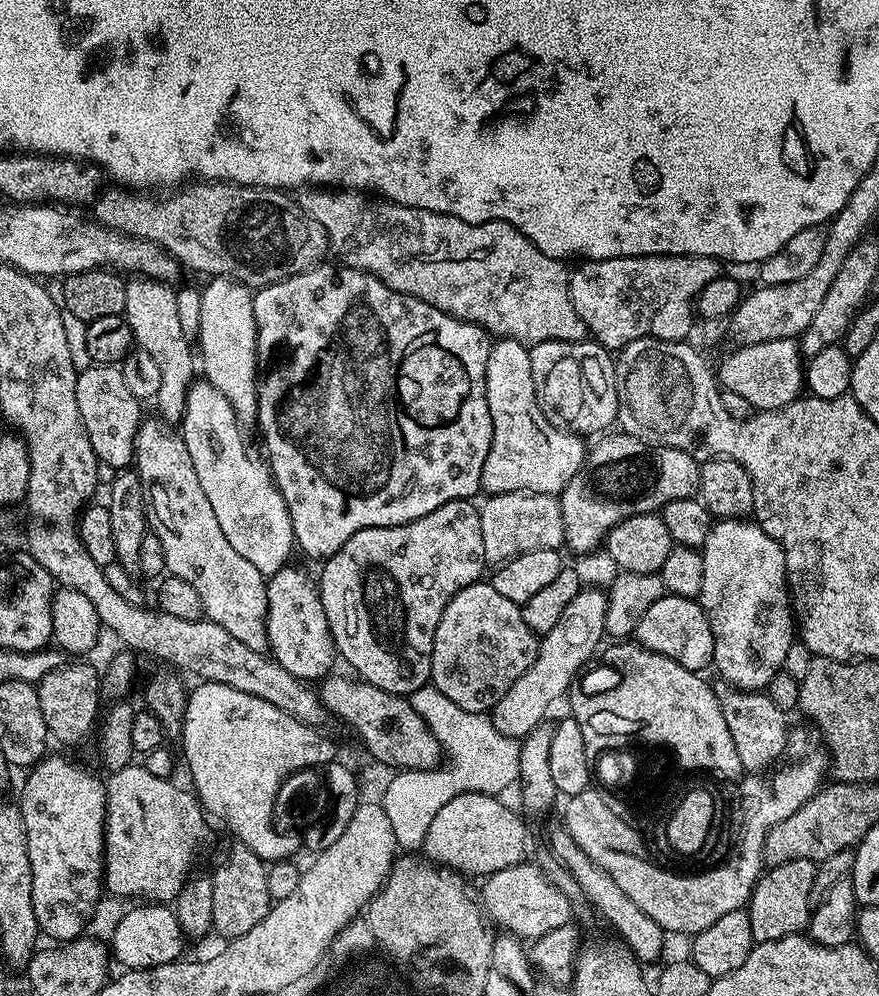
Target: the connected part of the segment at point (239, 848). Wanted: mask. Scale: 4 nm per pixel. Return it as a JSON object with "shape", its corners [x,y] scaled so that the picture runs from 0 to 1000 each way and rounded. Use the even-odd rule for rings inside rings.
{"shape":[[[270,846],[268,852],[256,861],[246,877],[240,877],[239,883],[243,890],[243,922],[241,930],[245,939],[255,940],[256,945],[268,944],[279,940],[309,913],[311,904],[307,893],[303,891],[303,878],[306,868],[294,861],[279,847]]]}

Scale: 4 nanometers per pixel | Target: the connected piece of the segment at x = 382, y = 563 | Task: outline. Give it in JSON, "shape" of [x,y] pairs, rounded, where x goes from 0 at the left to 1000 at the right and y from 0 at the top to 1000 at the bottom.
{"shape":[[[513,502],[464,526],[407,532],[365,570],[362,593],[386,662],[392,663],[413,686],[464,701],[488,686],[494,633],[498,633],[503,612],[521,592],[543,585],[553,573],[546,511],[537,502]]]}

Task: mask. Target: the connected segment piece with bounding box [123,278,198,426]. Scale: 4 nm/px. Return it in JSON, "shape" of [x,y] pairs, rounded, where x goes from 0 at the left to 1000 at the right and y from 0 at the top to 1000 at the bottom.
{"shape":[[[150,279],[144,282],[143,305],[140,316],[146,322],[150,332],[151,342],[180,367],[180,377],[184,379],[184,385],[180,387],[180,396],[175,403],[181,421],[192,427],[200,428],[209,421],[212,412],[214,391],[221,385],[221,379],[225,373],[225,361],[221,356],[221,349],[216,346],[216,339],[207,331],[203,320],[203,303],[200,293],[190,284],[167,279]]]}

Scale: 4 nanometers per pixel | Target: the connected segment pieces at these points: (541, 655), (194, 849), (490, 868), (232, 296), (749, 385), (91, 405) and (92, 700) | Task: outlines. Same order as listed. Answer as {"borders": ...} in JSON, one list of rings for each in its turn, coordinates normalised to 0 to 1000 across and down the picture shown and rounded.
{"borders":[[[[661,592],[653,600],[653,604],[648,604],[648,608],[644,608],[644,613],[639,616],[639,620],[635,620],[630,633],[626,633],[613,644],[610,660],[598,673],[598,677],[594,677],[594,681],[589,681],[589,685],[585,685],[585,689],[580,689],[580,693],[576,693],[576,697],[571,697],[571,701],[567,701],[564,708],[557,712],[560,725],[571,737],[595,741],[605,736],[613,727],[620,726],[622,719],[619,718],[622,717],[623,710],[641,695],[643,698],[650,692],[653,684],[661,678],[662,672],[675,662],[672,659],[677,657],[683,642],[688,642],[687,626],[689,624],[691,603],[692,599],[686,593]]],[[[151,765],[142,769],[139,773],[126,776],[121,783],[121,794],[123,796],[123,808],[118,811],[118,878],[117,887],[132,900],[165,900],[168,906],[196,906],[199,905],[200,899],[209,889],[214,887],[220,879],[218,870],[223,867],[223,862],[228,859],[228,850],[237,843],[237,827],[238,820],[231,811],[228,810],[228,804],[223,802],[217,794],[214,795],[203,788],[196,787],[195,782],[185,783],[179,781],[177,778],[171,777],[171,773],[166,773],[158,766]]],[[[528,796],[513,802],[498,814],[485,833],[481,858],[493,868],[504,869],[529,881],[554,882],[567,873],[576,873],[593,866],[597,862],[596,842],[601,835],[592,824],[593,816],[577,811],[571,803],[563,798],[548,796]]],[[[241,279],[235,282],[237,286],[230,289],[228,298],[230,299],[230,323],[228,324],[228,336],[225,338],[225,357],[230,362],[230,378],[235,385],[242,386],[248,392],[248,396],[253,396],[253,400],[257,400],[257,404],[262,404],[262,408],[266,412],[268,421],[278,424],[278,416],[284,416],[284,406],[291,406],[291,399],[294,397],[294,362],[291,360],[291,324],[289,323],[289,303],[278,303],[278,297],[275,297],[275,291],[273,286],[266,287],[266,281],[264,280],[264,287],[259,287],[259,279]]],[[[904,340],[848,345],[826,358],[817,369],[817,386],[825,394],[849,400],[858,412],[882,414],[903,404],[916,389],[911,346]]],[[[110,365],[90,374],[86,380],[86,399],[89,416],[110,463],[117,469],[119,466],[123,470],[132,470],[131,472],[144,471],[155,456],[155,437],[162,425],[162,403],[148,396],[135,368]]],[[[73,665],[57,673],[41,687],[43,705],[48,705],[48,721],[52,721],[55,738],[68,747],[86,747],[110,726],[109,714],[116,702],[116,679],[100,665]]]]}

